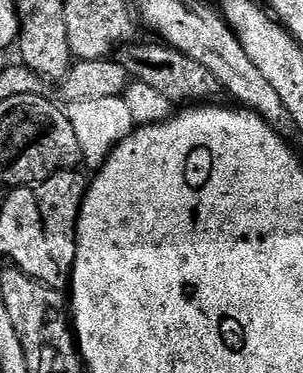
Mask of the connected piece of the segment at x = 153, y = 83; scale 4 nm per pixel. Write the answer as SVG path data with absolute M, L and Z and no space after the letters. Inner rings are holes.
M156 41L136 42L122 45L116 51L116 62L129 74L130 79L155 88L155 92L160 92L167 101L174 104L205 104L216 99L213 98L216 94L222 93L219 80L215 80L215 76L211 76L203 64L191 60L191 56Z

